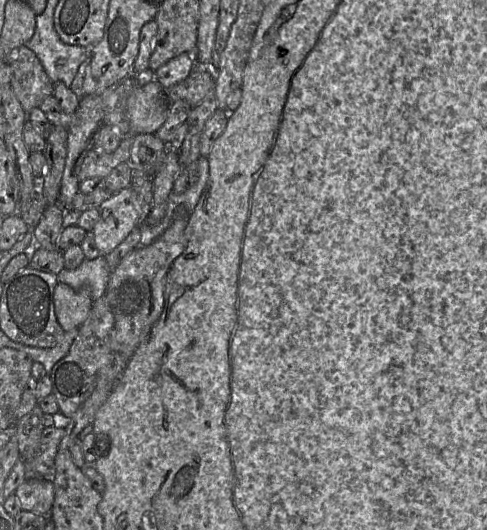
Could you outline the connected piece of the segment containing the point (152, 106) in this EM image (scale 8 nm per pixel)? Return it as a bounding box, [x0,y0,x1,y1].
[126,78,169,135]

